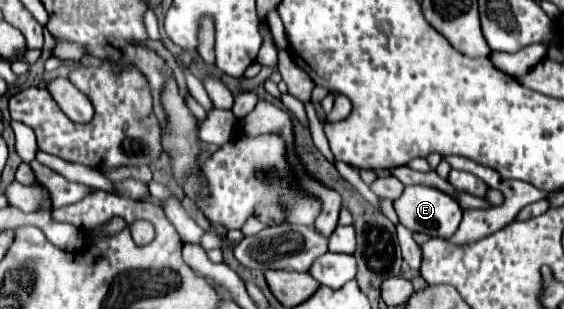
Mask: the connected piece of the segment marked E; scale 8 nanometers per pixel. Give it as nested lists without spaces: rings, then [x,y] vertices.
[[[425,185],[405,187],[403,197],[395,201],[395,211],[407,229],[443,239],[457,231],[463,213],[453,197]]]

